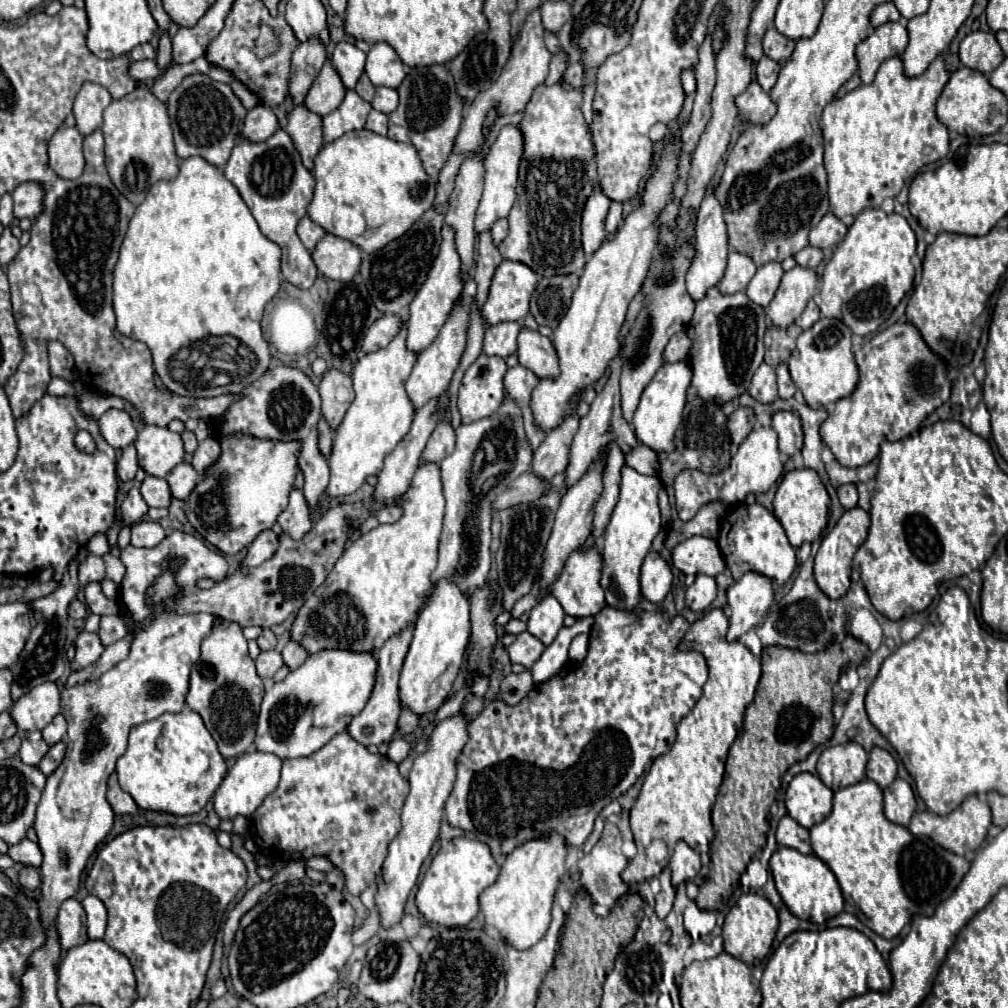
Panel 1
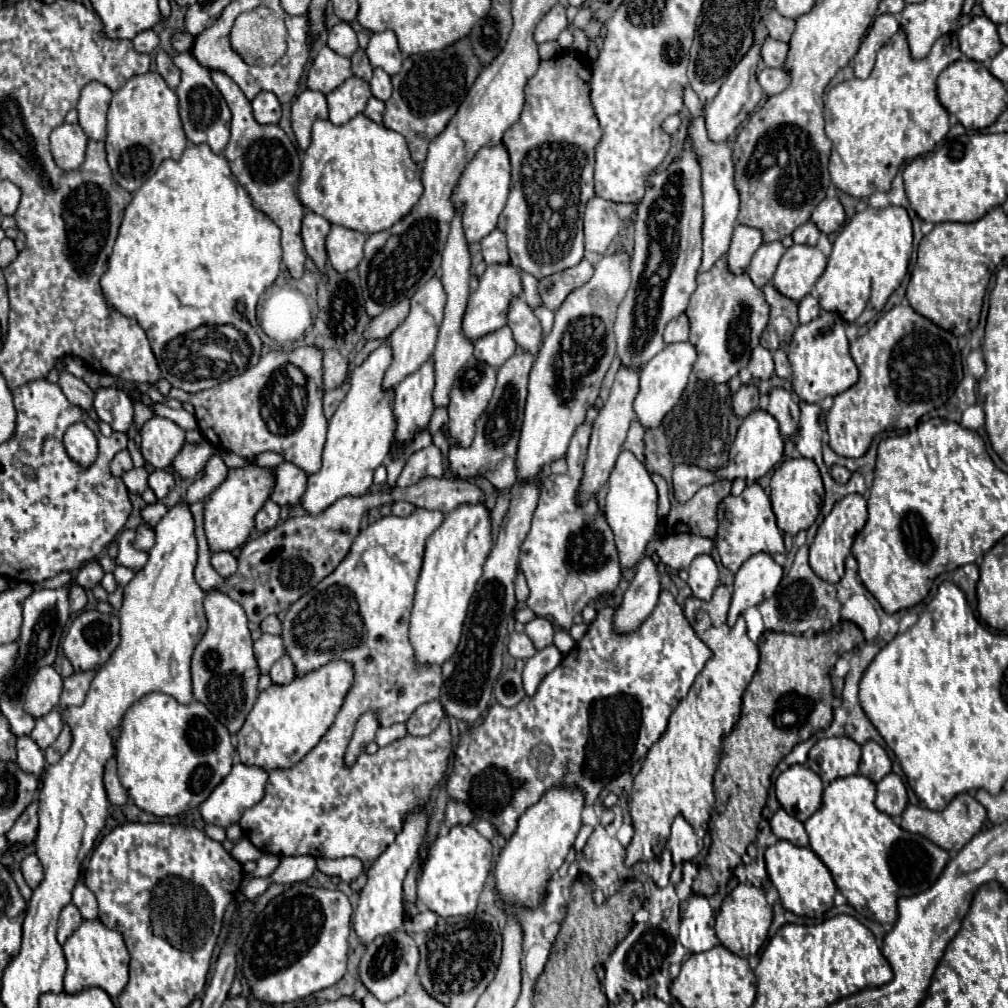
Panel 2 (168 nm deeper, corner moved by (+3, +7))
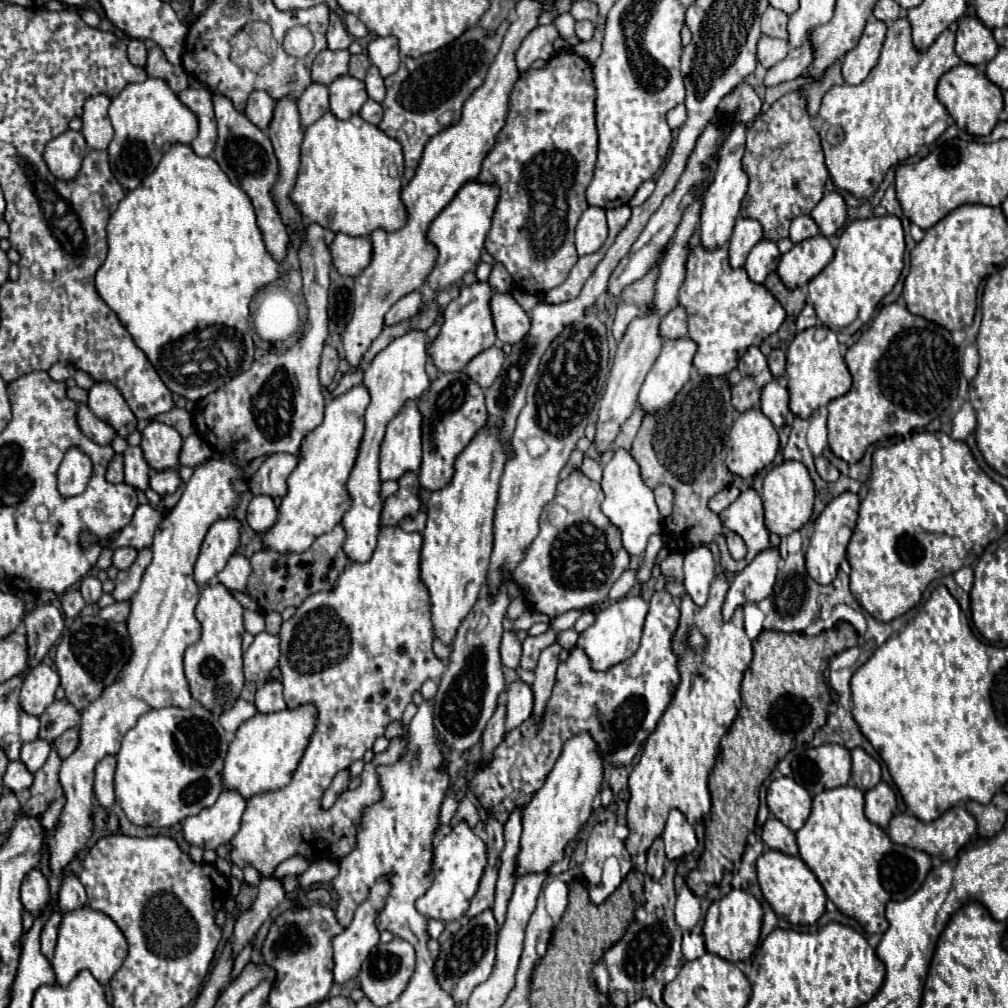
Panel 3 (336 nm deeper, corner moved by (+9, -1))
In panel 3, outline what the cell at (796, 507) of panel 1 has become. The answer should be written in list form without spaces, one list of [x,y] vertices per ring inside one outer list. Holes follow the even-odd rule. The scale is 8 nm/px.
[[[786,460],[780,466],[774,466],[764,476],[764,512],[766,512],[766,528],[778,536],[788,536],[794,530],[800,530],[812,516],[814,506],[814,482],[802,462]]]

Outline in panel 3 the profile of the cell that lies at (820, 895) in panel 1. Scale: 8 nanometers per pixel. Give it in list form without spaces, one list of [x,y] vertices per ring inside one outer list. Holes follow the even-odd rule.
[[[766,850],[758,862],[758,882],[764,898],[772,906],[778,918],[788,920],[790,924],[798,926],[810,926],[824,914],[826,894],[818,882],[818,878],[812,874],[812,870],[802,862],[798,856],[788,856],[778,850]]]

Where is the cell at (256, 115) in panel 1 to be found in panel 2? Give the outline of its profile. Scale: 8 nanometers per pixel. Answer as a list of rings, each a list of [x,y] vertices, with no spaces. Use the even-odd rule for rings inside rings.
[[[260,92],[252,100],[254,118],[258,124],[278,124],[280,120],[280,102],[272,92]]]

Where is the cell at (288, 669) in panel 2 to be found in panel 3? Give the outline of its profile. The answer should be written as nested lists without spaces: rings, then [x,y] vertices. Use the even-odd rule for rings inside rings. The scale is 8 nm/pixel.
[[[264,682],[256,690],[256,708],[262,714],[272,714],[286,710],[286,702],[282,698],[282,684],[280,682]]]

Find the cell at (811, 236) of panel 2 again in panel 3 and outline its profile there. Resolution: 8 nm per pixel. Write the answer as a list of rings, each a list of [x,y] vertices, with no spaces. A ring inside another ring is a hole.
[[[804,214],[804,216],[796,216],[790,224],[790,240],[796,244],[796,242],[802,242],[810,236],[816,236],[820,230],[816,226],[816,222],[812,220],[812,216]]]

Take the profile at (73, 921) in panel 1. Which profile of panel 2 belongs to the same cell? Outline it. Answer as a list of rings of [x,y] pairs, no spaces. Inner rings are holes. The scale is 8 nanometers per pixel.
[[[68,904],[62,908],[60,912],[60,920],[58,920],[58,942],[64,944],[66,938],[82,924],[82,916],[78,914],[78,908],[74,904]]]

